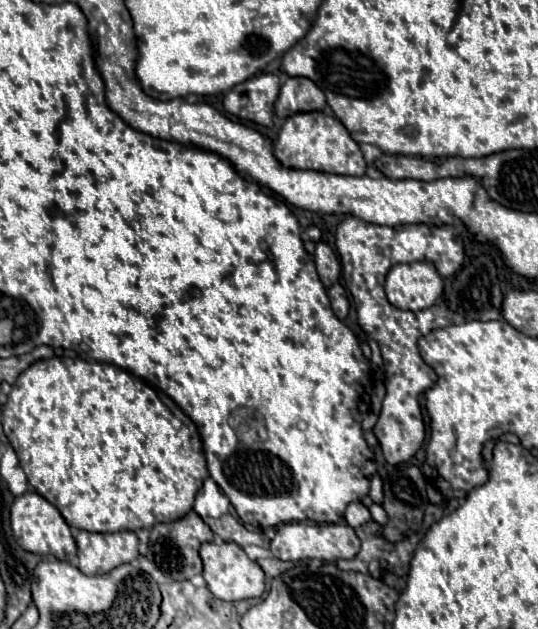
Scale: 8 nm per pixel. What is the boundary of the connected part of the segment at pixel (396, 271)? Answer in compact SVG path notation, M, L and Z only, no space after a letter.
M429 263L393 265L387 273L385 293L393 307L421 311L433 307L443 295L443 279L439 287L439 273Z

